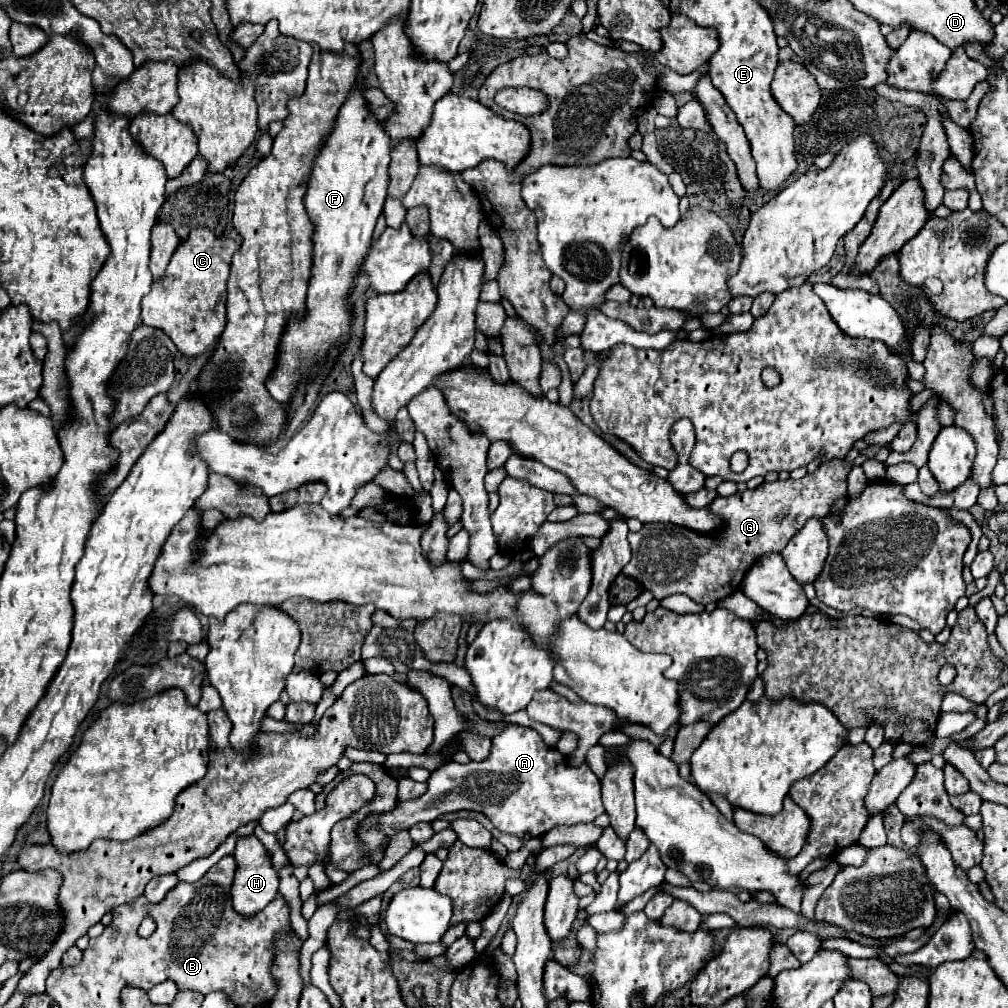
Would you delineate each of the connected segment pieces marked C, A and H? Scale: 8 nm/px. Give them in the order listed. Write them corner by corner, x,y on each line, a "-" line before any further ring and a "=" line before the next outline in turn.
194,228
176,248
166,274
142,298
142,322
164,330
184,356
210,350
226,326
226,282
236,250
234,240
218,238
210,228
=
510,724
498,734
498,742
492,740
492,750
486,760
444,764
432,772
424,796
398,802
398,808
392,812
368,816
358,834
368,848
378,848
380,844
386,846
400,830
408,830
418,822
434,822
442,814
458,810
482,812
498,830
514,836
528,834
530,838
540,838
556,826
594,822
606,812
600,800
600,780
586,762
570,766
568,758
556,748
546,746
538,732
=
256,836
240,838
236,844
234,858
238,860
238,872
232,884
232,906
242,916
254,916
260,910
264,910
264,906
270,904
278,894
278,872
274,870
272,860
266,854
266,848
260,844

